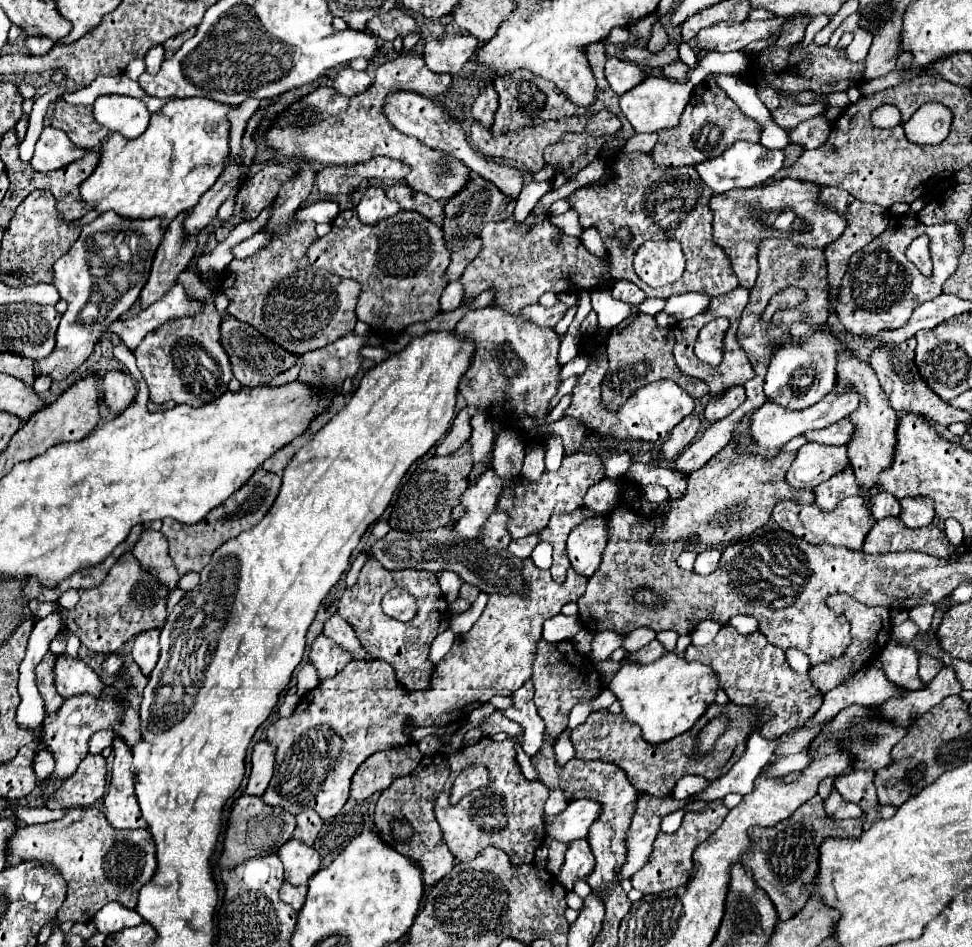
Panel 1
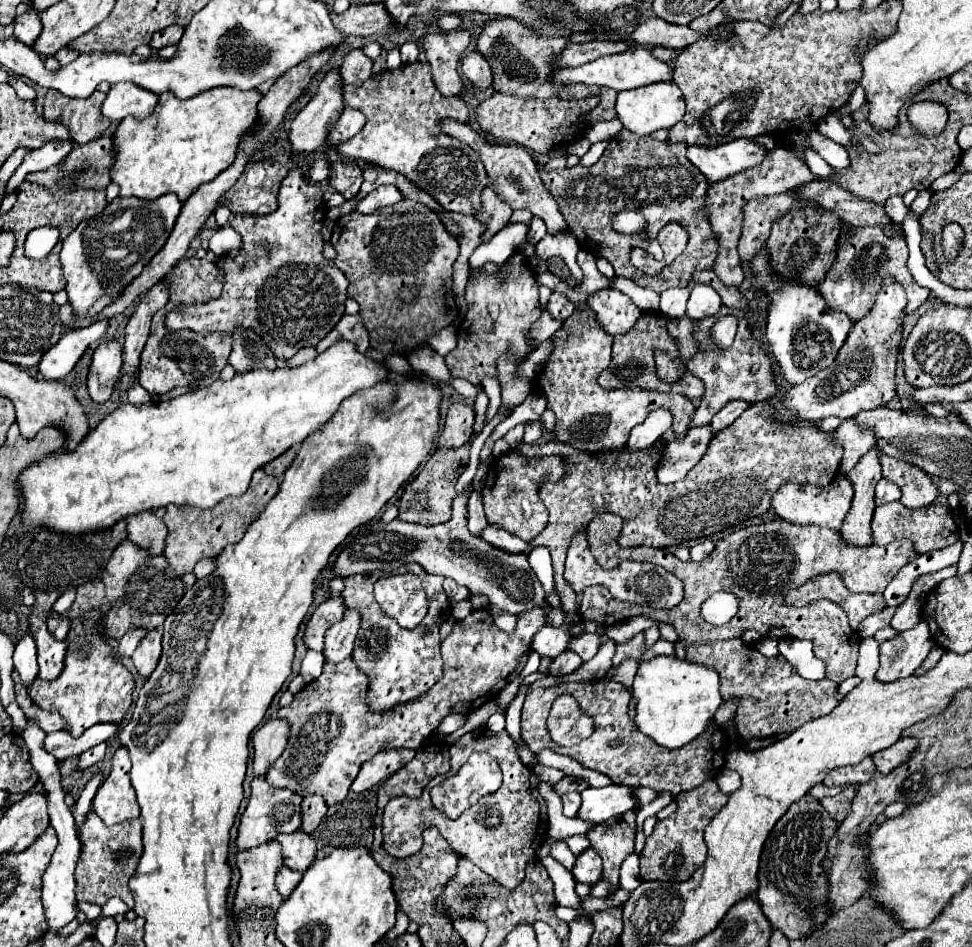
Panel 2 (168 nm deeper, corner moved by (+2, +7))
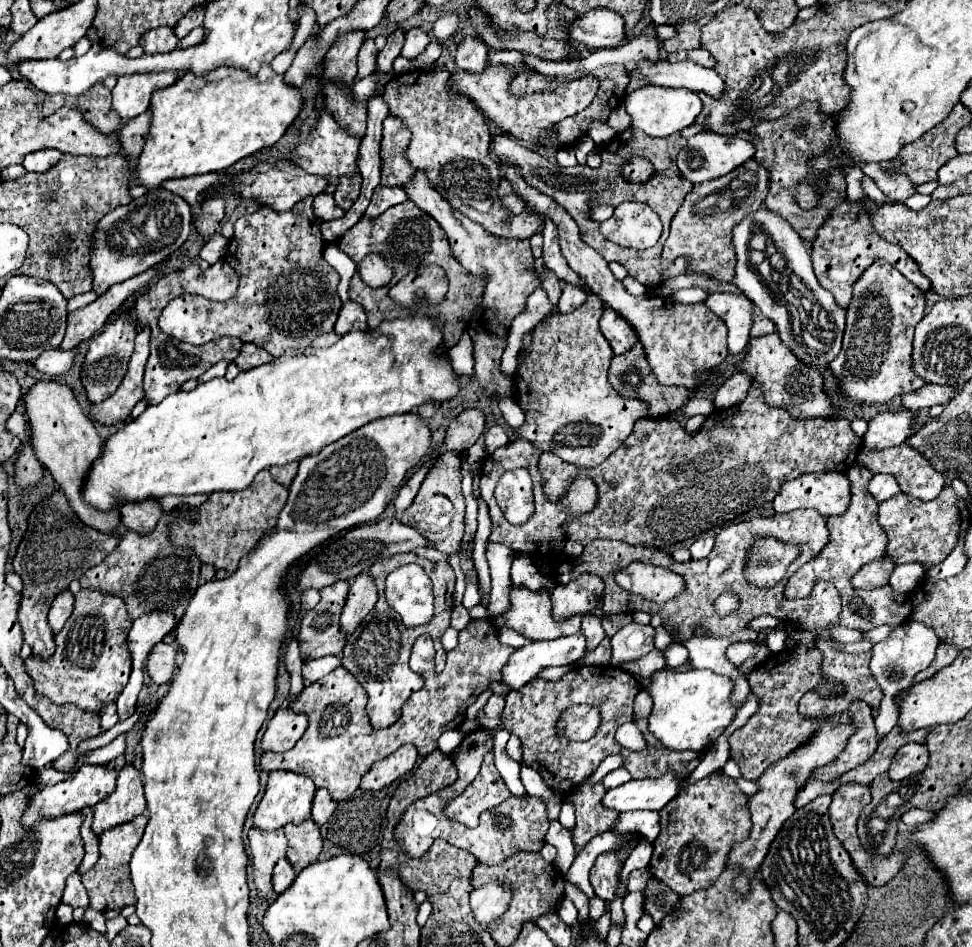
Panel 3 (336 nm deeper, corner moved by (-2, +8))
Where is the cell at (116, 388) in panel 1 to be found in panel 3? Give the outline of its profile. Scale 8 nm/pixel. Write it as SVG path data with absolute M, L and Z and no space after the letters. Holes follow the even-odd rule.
M126 308L122 316L112 320L98 336L94 336L92 342L90 342L90 350L84 356L80 378L82 378L82 386L86 388L88 400L94 402L94 404L112 396L116 392L116 388L120 386L126 370L128 370L128 360L134 352L134 338L138 334L138 328L132 322L128 312L130 312L130 308Z

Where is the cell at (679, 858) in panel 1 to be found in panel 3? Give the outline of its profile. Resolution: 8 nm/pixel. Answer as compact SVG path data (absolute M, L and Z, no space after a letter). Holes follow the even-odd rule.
M722 770L688 786L676 800L660 810L660 836L654 842L652 876L680 896L710 888L724 870L724 860L736 840L748 836L748 796Z

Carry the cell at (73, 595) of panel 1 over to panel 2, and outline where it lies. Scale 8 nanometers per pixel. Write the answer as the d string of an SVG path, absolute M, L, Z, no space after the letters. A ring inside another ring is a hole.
M75 589L66 591L54 603L52 607L53 610L59 615L66 615L67 614L66 612L70 609L70 607L74 603L75 597L76 597Z

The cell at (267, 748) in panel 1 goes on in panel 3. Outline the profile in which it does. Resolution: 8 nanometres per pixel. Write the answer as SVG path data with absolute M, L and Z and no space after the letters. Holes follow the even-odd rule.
M280 708L274 718L268 722L268 728L262 738L264 752L286 752L290 750L306 732L308 716L286 708Z

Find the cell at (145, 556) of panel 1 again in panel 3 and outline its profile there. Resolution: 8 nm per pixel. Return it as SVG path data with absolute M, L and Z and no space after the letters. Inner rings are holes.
M144 500L144 504L136 504L136 502L120 504L120 514L122 514L120 520L128 530L146 534L160 520L162 508L160 508L160 502L156 500Z

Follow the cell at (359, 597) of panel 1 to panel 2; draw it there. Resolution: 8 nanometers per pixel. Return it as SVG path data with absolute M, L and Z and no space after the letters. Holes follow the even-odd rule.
M374 571L374 573L358 573L346 577L346 587L342 591L344 607L356 609L362 617L360 631L354 645L354 661L360 667L360 671L368 673L370 677L370 693L368 703L376 711L392 709L394 705L402 703L404 699L416 699L442 677L442 659L440 659L440 635L438 627L442 621L450 617L450 601L442 589L444 577L428 575L424 573L424 591L428 597L428 615L422 619L422 623L414 629L402 629L392 617L388 617L380 605L374 599L374 583L382 579L386 573Z

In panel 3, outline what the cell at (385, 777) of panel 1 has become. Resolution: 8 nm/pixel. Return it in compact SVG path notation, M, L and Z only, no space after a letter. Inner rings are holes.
M412 744L400 746L396 752L386 756L384 760L376 762L374 768L362 778L360 788L364 790L382 790L384 786L390 786L394 780L408 774L418 760L418 750Z

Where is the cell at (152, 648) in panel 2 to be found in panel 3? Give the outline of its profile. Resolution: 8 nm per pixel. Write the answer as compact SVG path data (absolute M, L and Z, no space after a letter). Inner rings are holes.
M160 642L154 646L152 654L148 656L146 670L156 684L168 684L172 680L176 670L176 654L178 654L178 644Z

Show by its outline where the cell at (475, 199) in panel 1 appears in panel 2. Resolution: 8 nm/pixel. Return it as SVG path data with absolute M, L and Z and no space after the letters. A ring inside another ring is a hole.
M486 187L482 193L482 207L480 213L476 213L480 223L486 227L484 233L484 243L490 241L504 225L508 225L512 217L512 209L500 201L500 197L492 191L492 187Z

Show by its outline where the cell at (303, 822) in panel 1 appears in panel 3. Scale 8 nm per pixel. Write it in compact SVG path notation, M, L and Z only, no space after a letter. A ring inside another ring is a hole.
M320 788L316 790L316 796L314 796L314 804L312 804L312 820L322 826L330 816L332 812L336 810L336 802L332 800L332 796L328 794L328 790Z

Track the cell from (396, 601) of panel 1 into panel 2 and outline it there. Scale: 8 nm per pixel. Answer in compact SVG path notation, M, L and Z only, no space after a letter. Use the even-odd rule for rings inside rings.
M414 573L380 579L374 585L374 595L384 613L396 619L404 629L416 627L428 611L422 583Z

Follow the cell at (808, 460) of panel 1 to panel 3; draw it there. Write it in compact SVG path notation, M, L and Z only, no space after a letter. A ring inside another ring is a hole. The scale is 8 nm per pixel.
M882 412L870 424L868 432L862 438L866 448L890 448L906 442L912 434L916 414L914 412Z

